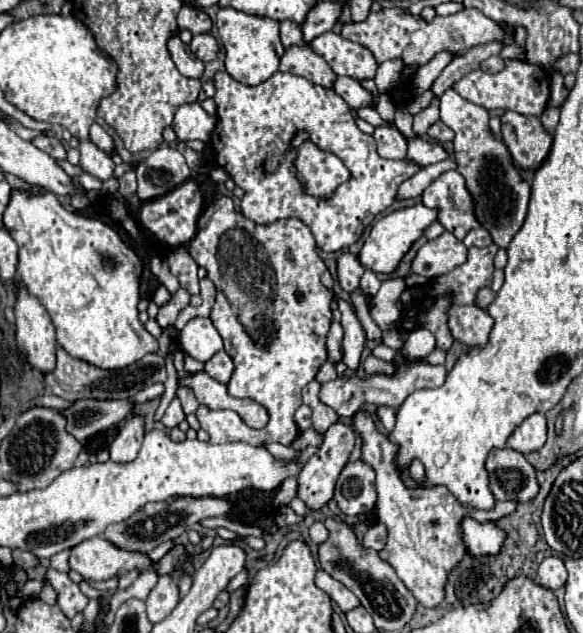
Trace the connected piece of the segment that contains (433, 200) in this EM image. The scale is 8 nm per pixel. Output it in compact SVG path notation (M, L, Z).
M458 170L444 172L424 192L422 204L438 212L438 222L452 232L458 240L478 226L472 214L472 198L464 186L464 178Z

